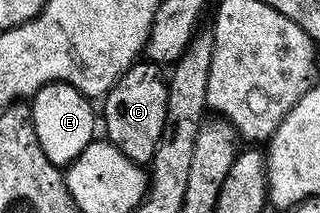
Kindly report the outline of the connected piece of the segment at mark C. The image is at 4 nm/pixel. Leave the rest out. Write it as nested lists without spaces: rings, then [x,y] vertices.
[[[138,60],[122,74],[119,81],[104,95],[105,102],[105,134],[104,137],[119,148],[132,162],[149,164],[156,150],[156,143],[163,132],[164,113],[167,112],[168,88],[166,79],[161,78],[162,67],[148,60]]]

